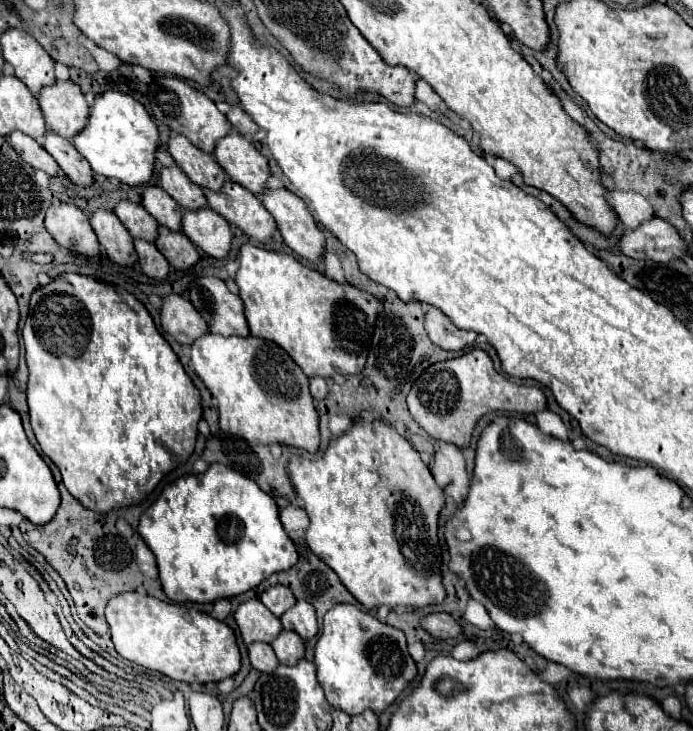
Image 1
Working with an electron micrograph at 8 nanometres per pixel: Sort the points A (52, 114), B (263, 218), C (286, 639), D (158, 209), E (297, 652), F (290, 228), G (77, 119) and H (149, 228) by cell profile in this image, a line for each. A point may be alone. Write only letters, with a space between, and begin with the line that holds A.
A G
B
C E
D
F
H

